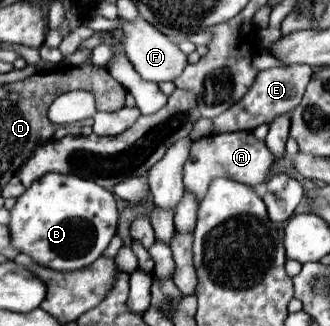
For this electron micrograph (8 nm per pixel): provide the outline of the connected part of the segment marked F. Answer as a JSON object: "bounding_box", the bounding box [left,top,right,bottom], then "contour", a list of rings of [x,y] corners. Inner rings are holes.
{"bounding_box":[122,17,188,83],"contour":[[[138,17],[136,21],[124,21],[122,29],[126,35],[122,45],[126,47],[128,59],[146,81],[162,83],[162,81],[176,81],[176,77],[180,77],[180,73],[188,65],[188,57],[186,57],[186,53],[180,51],[180,47],[176,43],[172,43],[168,37],[164,37],[158,29],[152,29],[152,25],[148,25],[142,17]]]}

